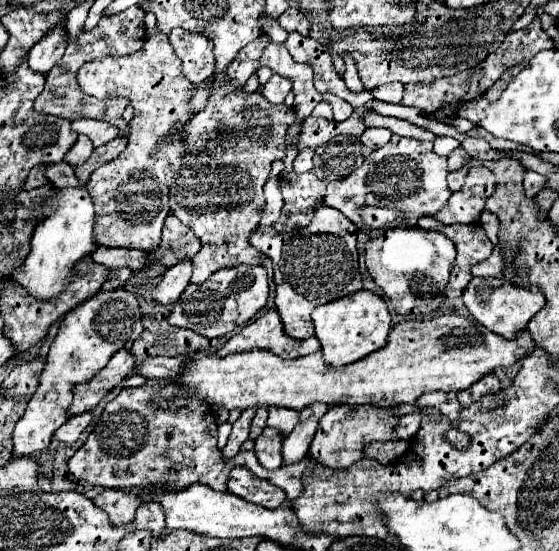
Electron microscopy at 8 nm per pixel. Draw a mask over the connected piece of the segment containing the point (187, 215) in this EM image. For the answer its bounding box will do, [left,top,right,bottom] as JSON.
[169,92,295,284]

